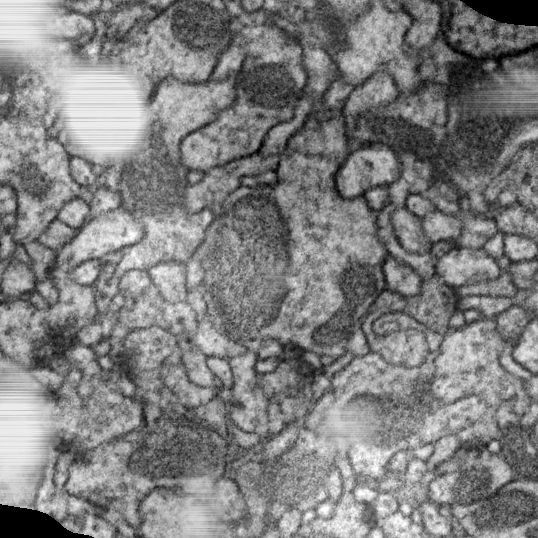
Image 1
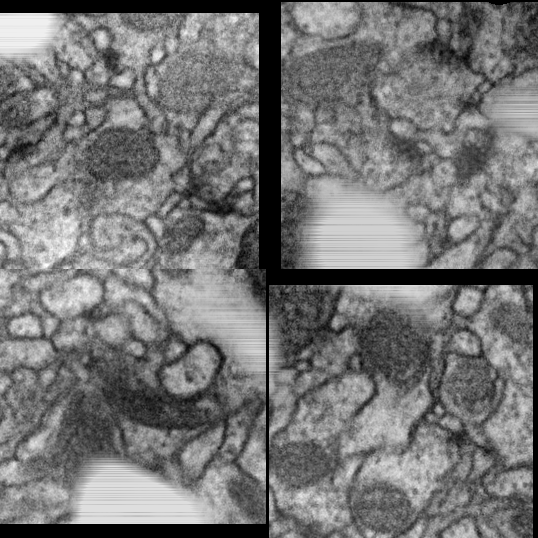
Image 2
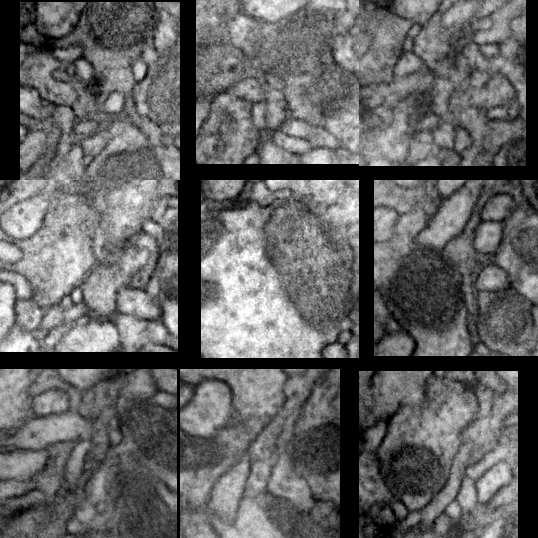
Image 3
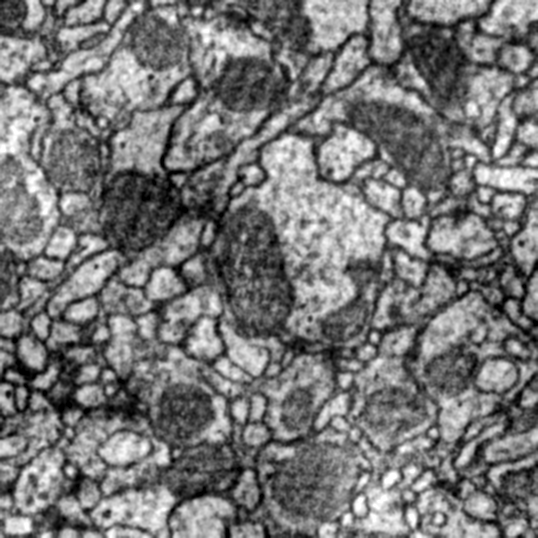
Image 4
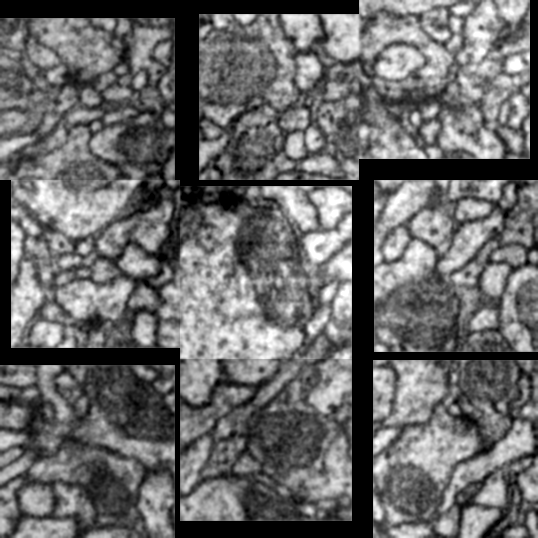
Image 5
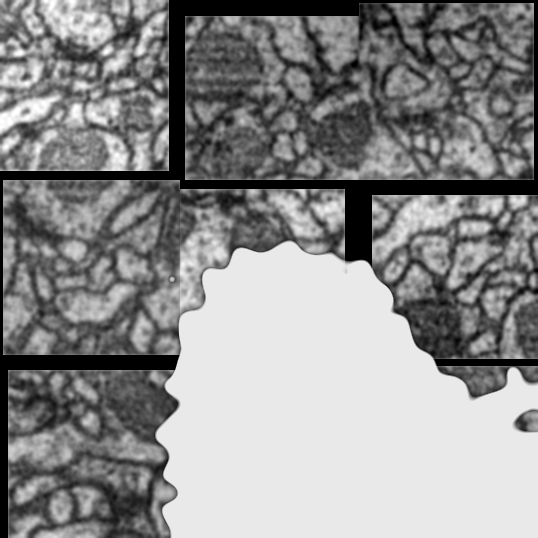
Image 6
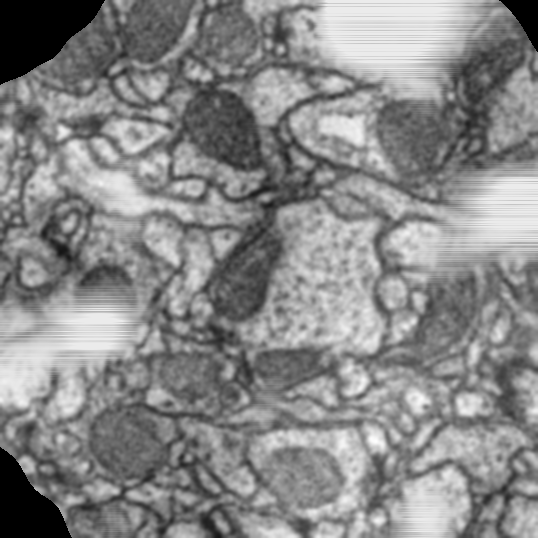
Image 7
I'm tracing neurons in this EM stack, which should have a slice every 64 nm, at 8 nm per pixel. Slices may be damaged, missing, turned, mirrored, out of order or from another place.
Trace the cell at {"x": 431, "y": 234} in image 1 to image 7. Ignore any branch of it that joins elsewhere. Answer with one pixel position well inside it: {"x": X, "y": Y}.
{"x": 402, "y": 322}

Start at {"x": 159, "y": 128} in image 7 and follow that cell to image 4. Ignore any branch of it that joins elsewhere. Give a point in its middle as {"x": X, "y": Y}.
{"x": 86, "y": 281}

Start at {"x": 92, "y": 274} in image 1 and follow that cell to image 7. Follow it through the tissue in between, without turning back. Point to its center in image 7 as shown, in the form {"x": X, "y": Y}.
{"x": 107, "y": 154}

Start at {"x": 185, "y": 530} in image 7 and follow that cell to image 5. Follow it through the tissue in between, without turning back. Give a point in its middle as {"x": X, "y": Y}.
{"x": 87, "y": 52}

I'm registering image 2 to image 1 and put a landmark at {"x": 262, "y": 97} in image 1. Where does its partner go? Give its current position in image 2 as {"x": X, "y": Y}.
{"x": 304, "y": 451}

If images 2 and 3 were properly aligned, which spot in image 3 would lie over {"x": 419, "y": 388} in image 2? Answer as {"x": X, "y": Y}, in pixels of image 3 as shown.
{"x": 459, "y": 332}

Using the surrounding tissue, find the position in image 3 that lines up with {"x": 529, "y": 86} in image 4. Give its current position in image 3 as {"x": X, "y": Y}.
{"x": 64, "y": 524}

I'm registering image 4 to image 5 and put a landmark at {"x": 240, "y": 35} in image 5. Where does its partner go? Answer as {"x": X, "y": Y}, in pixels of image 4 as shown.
{"x": 306, "y": 519}

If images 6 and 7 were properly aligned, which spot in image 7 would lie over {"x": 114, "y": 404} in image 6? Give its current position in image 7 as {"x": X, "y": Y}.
{"x": 466, "y": 324}

